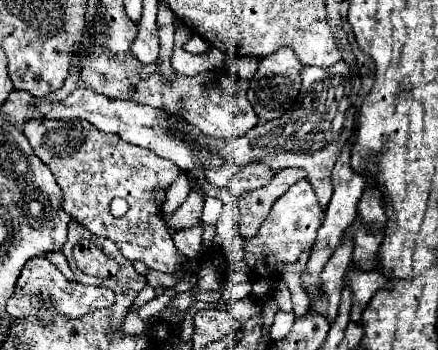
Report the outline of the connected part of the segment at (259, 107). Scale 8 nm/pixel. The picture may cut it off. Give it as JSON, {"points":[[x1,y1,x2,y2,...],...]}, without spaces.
{"points":[[287,47,277,49,275,53,271,53,271,57,259,59,259,71,249,81,249,91,247,91,247,97,259,119,281,117,291,107,291,101,295,101,299,95,299,85,301,85,299,69,301,63,295,57,295,51]]}

